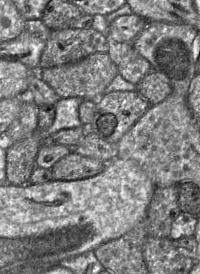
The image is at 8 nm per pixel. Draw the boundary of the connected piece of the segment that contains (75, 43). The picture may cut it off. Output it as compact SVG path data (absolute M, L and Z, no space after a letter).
M93 29L52 30L41 54L40 69L78 62L94 53L108 53L105 35Z

